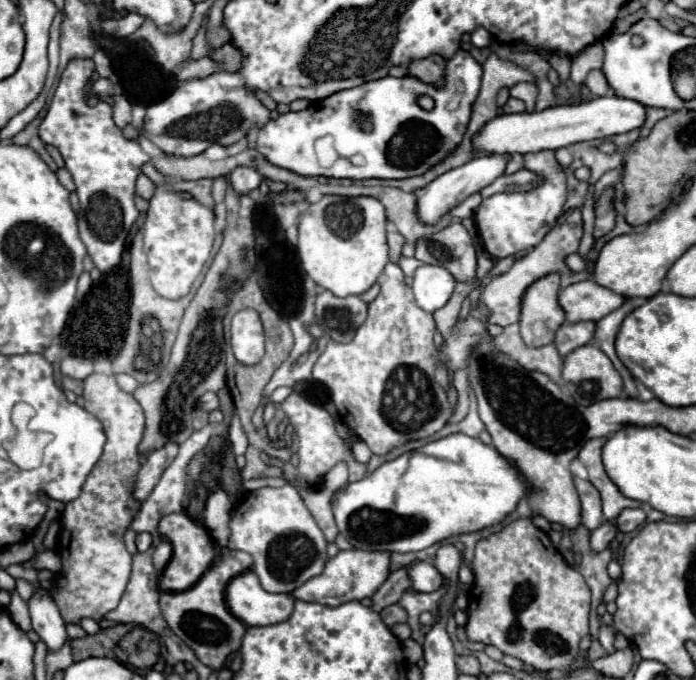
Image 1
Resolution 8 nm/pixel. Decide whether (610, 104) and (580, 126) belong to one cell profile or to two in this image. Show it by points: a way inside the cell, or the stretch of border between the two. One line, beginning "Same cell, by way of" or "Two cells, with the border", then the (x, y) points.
Same cell, by way of (585, 128)

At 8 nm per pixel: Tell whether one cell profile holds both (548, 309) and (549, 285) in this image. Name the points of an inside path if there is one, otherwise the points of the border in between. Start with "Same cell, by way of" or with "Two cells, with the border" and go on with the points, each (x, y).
Same cell, by way of (549, 297)

